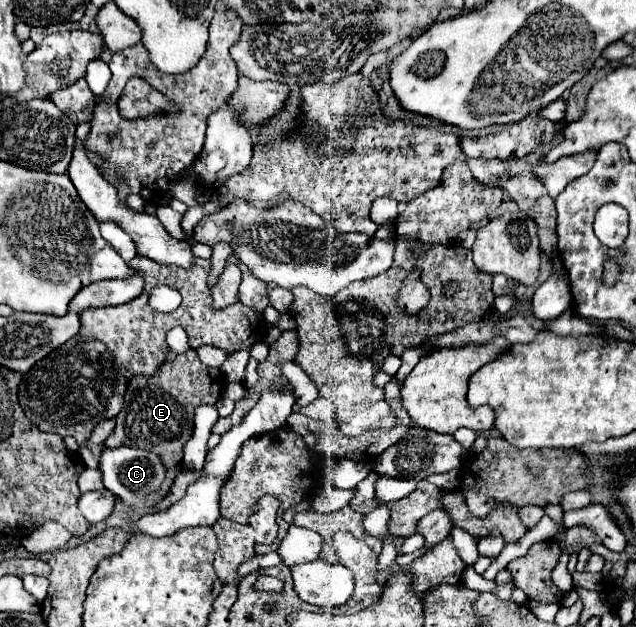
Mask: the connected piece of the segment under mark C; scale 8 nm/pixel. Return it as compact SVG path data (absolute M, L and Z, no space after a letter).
M133 447L103 449L99 457L99 471L103 475L103 485L109 491L113 491L119 499L123 499L127 505L143 505L149 499L149 495L159 491L165 479L165 467L161 465L159 455Z

